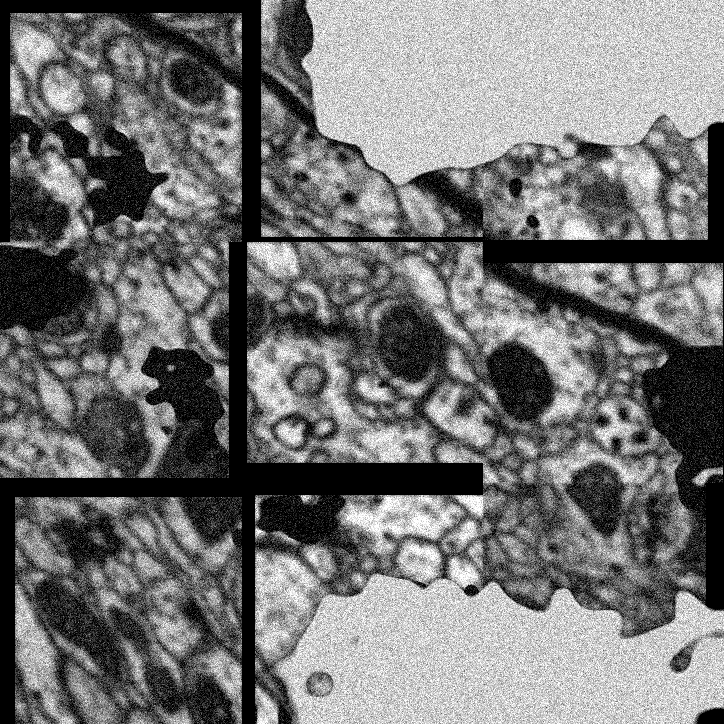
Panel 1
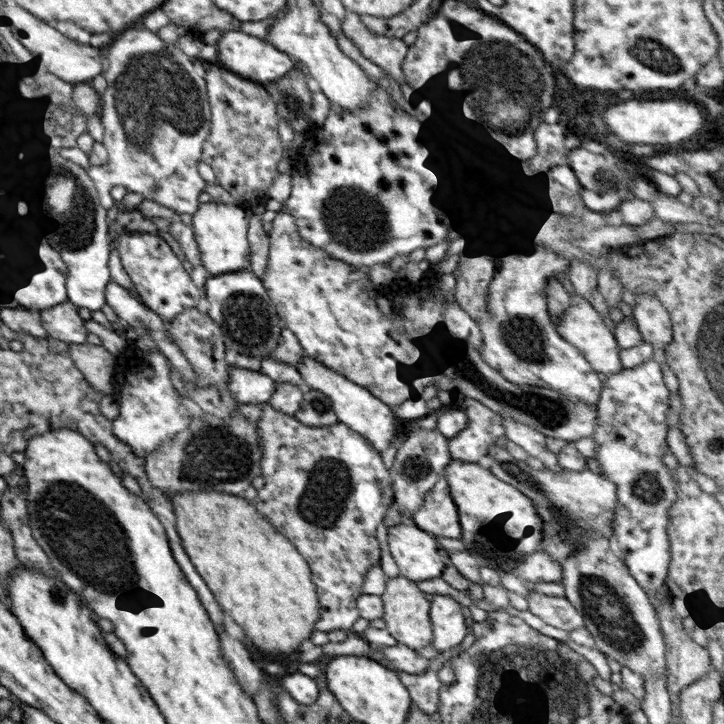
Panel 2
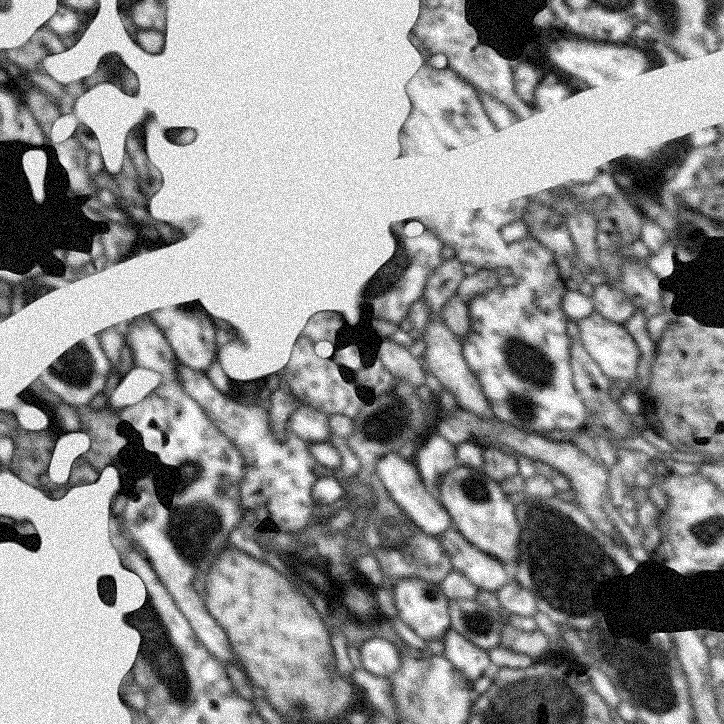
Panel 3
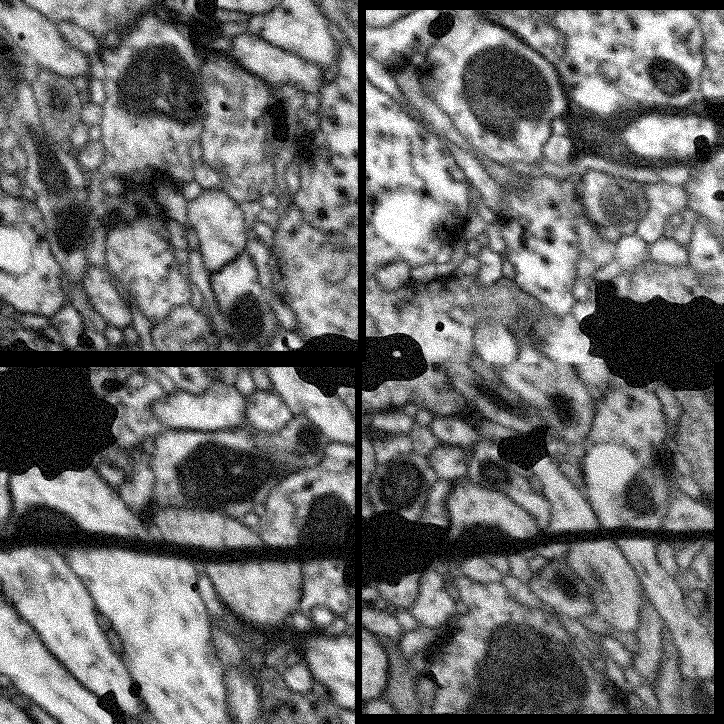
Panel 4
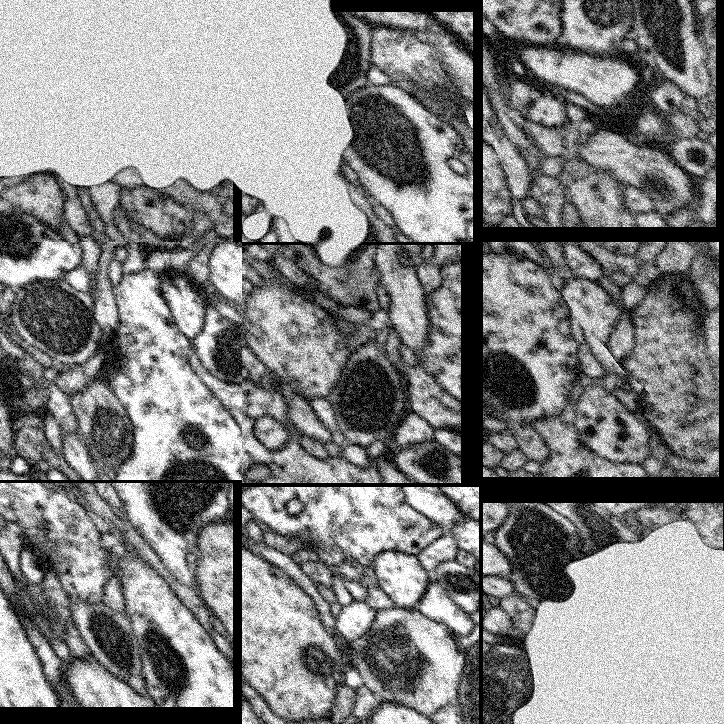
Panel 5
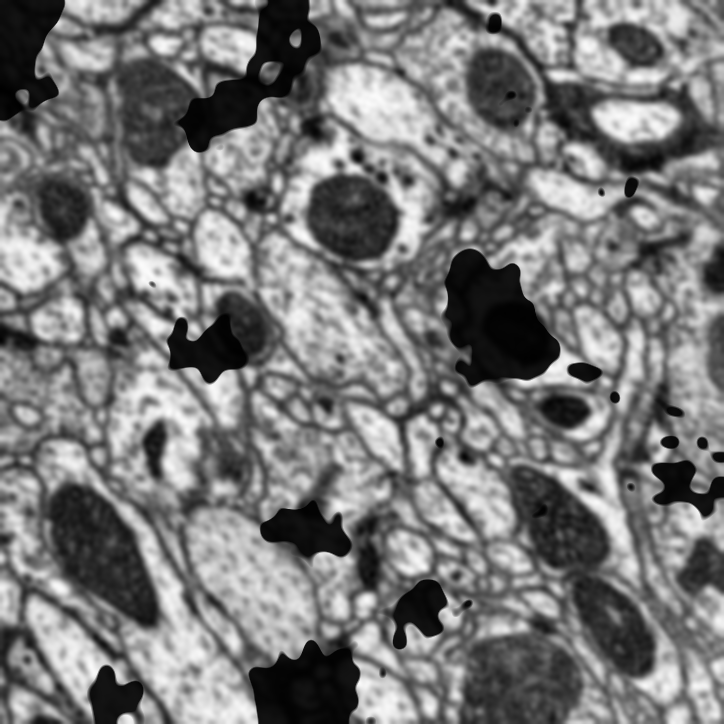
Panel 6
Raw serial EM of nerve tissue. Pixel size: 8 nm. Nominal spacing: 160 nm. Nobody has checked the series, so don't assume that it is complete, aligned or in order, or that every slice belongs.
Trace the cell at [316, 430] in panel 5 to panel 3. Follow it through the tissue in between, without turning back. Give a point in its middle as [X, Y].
[311, 424]

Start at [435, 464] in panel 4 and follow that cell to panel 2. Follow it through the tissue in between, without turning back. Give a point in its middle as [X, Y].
[485, 426]

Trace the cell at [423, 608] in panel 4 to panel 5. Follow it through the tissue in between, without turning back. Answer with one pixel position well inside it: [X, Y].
[436, 604]

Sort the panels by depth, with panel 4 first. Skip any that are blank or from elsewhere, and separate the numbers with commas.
4, 2, 6, 3, 5, 1

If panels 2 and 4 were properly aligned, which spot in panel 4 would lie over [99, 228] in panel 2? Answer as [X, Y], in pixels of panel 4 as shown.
[94, 226]

